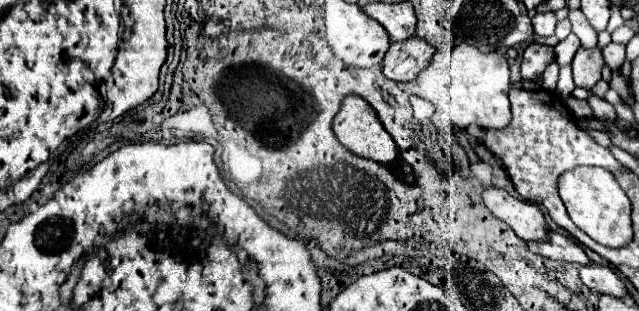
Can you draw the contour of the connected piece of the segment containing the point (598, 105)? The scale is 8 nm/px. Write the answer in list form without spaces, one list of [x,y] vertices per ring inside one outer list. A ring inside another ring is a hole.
[[[592,96],[592,98],[588,100],[588,104],[592,106],[592,110],[594,110],[594,118],[598,118],[598,120],[614,122],[614,120],[618,118],[618,116],[616,116],[614,106],[612,106],[612,104],[608,104],[608,102],[606,102],[606,100],[602,100],[602,98]]]

